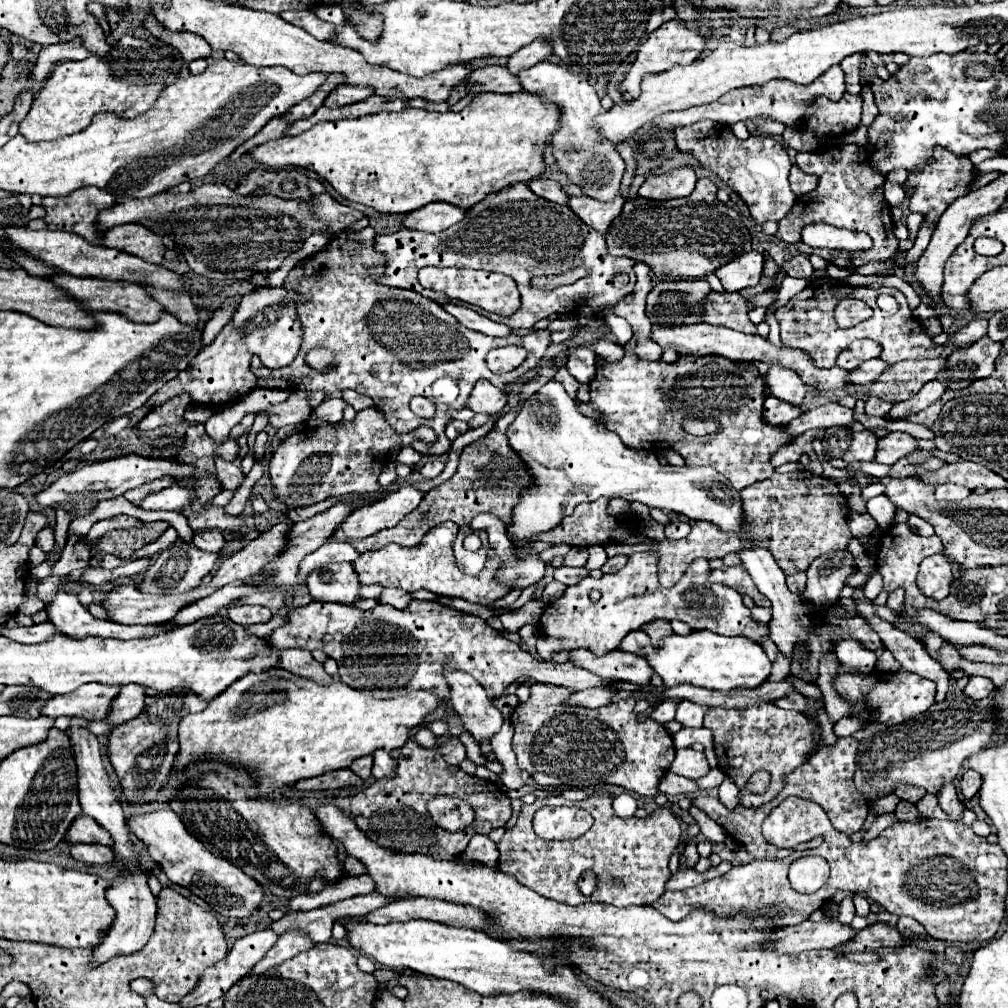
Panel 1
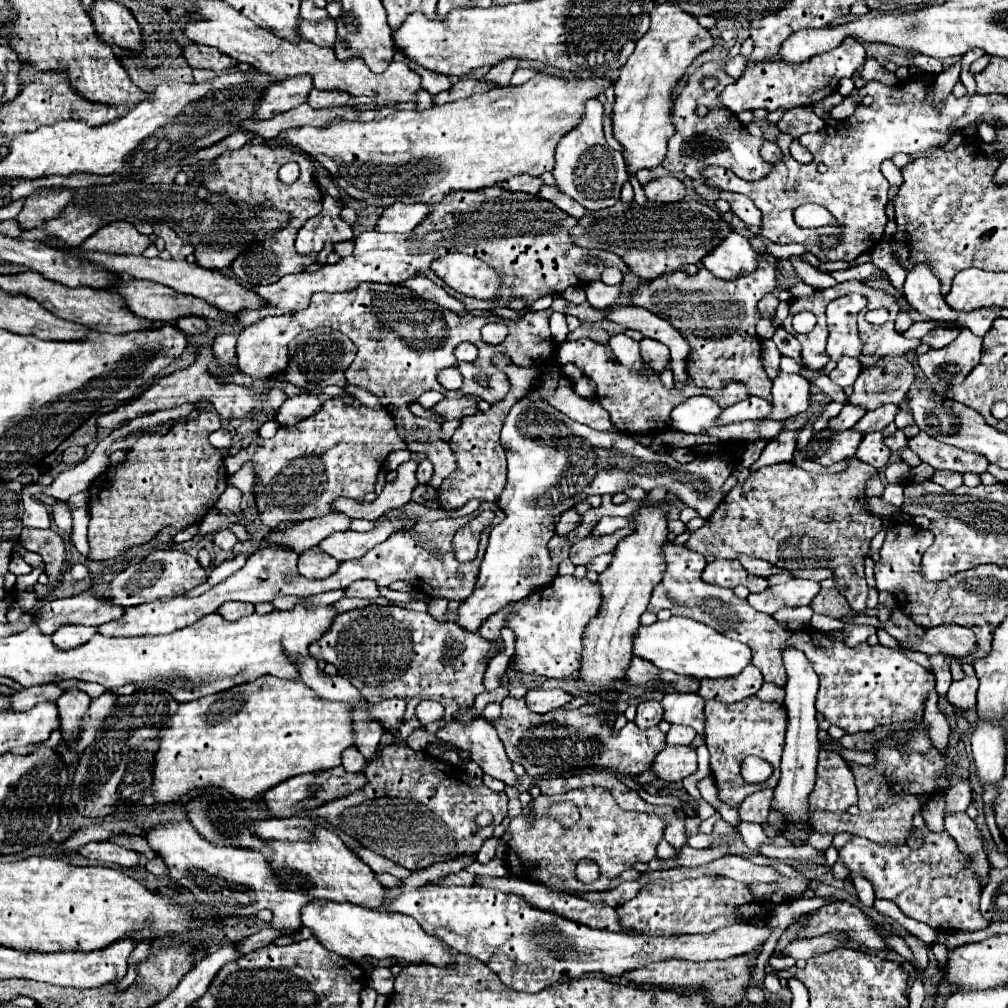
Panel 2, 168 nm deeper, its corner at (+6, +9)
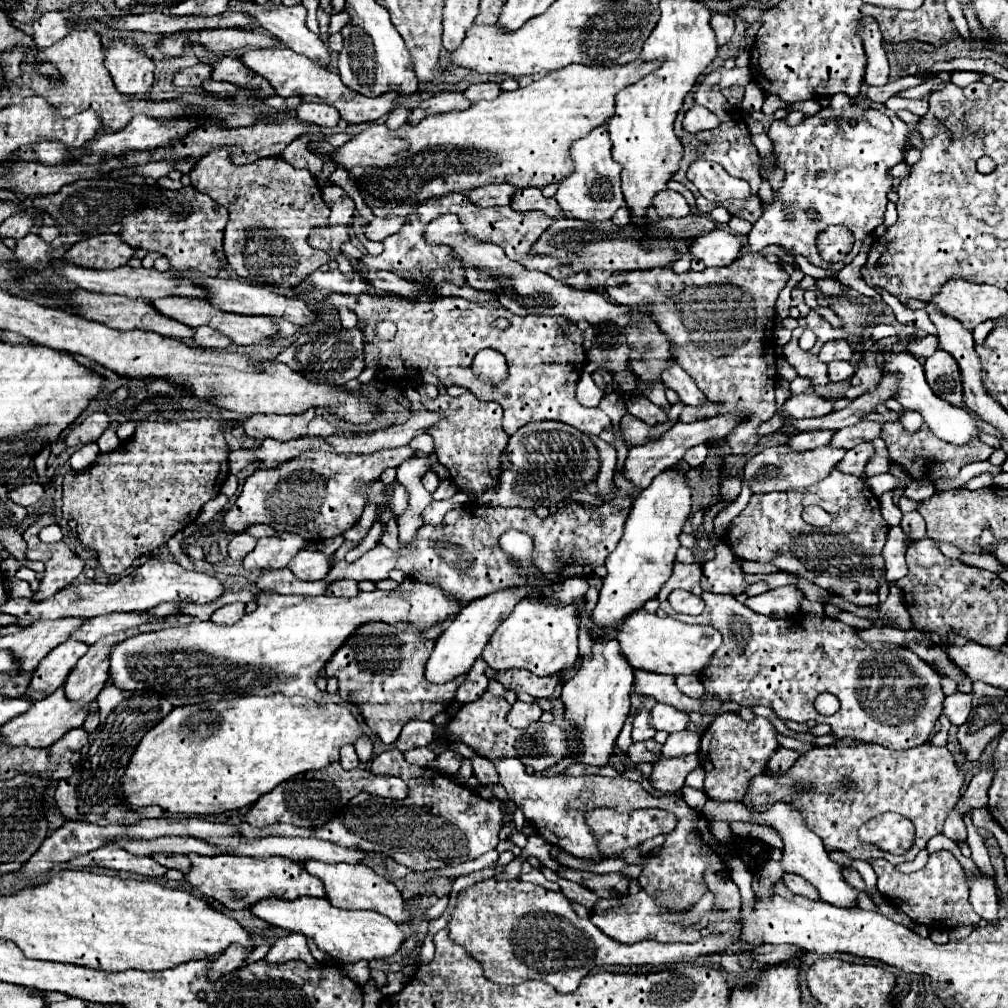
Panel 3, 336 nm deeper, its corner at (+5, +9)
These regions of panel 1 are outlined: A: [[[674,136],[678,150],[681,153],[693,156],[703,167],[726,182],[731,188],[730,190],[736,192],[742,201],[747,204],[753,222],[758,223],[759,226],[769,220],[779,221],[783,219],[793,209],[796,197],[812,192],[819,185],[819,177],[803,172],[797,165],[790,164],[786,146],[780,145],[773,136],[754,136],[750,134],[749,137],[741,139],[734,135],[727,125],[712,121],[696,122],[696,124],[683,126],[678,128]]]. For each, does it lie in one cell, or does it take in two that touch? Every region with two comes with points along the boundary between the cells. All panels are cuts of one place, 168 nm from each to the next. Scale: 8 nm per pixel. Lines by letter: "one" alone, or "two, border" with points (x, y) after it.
A: two, border (791, 165), (789, 167), (788, 182), (790, 190), (795, 197)

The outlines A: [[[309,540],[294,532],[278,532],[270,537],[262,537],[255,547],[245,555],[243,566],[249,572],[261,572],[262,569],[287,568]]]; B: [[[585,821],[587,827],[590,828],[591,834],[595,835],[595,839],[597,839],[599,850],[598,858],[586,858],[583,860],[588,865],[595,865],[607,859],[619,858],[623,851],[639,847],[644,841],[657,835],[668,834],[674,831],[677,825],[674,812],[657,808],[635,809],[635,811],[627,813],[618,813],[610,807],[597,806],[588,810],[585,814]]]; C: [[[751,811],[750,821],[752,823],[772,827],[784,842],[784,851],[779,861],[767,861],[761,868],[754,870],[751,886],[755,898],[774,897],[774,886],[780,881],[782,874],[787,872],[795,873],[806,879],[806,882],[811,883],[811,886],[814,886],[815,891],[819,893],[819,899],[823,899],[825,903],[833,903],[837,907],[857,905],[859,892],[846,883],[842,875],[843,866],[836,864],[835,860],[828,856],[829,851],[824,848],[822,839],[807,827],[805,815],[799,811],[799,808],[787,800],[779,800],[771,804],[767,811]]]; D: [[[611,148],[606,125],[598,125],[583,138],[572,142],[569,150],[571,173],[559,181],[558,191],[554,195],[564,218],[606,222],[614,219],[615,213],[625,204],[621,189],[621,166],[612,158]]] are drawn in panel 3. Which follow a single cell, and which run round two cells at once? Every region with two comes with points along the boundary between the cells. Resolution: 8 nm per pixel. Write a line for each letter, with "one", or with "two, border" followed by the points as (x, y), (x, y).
A: one
B: one
C: one
D: one

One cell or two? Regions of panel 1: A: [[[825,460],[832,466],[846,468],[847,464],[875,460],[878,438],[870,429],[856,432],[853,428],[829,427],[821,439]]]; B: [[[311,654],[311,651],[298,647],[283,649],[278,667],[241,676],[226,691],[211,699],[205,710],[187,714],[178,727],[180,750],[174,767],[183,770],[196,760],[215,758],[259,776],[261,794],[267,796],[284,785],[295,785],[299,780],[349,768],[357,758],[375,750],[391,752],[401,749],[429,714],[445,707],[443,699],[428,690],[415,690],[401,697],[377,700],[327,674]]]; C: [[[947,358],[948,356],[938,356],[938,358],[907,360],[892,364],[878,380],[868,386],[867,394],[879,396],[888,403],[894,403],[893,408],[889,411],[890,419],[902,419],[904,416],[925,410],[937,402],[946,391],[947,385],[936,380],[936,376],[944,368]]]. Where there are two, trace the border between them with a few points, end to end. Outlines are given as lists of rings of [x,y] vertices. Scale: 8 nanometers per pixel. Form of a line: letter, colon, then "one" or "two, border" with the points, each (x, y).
A: one
B: two, border (278, 666), (303, 678), (312, 679), (319, 684), (326, 684), (333, 679)
C: two, border (935, 380), (930, 379), (927, 381), (910, 398), (894, 403)

